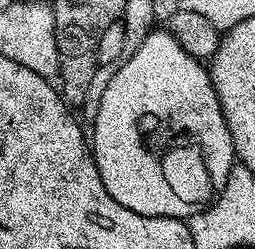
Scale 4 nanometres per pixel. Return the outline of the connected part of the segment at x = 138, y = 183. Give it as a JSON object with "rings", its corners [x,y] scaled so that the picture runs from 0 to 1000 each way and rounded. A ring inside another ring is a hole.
{"rings":[[[659,120],[588,124],[557,177],[533,181],[518,197],[510,225],[471,245],[463,293],[451,297],[435,329],[424,333],[420,361],[404,373],[400,406],[376,470],[357,482],[357,590],[373,667],[388,683],[388,715],[404,715],[404,747],[420,747],[420,779],[467,811],[467,827],[498,827],[498,843],[529,843],[529,859],[549,867],[643,867],[655,884],[706,888],[702,876],[737,876],[800,835],[824,831],[851,783],[875,763],[890,731],[890,699],[914,679],[922,655],[922,614],[906,570],[906,522],[890,522],[890,490],[875,474],[875,442],[859,394],[843,378],[843,345],[820,309],[820,277],[784,241],[769,241],[702,169],[682,153],[675,129]]]}

